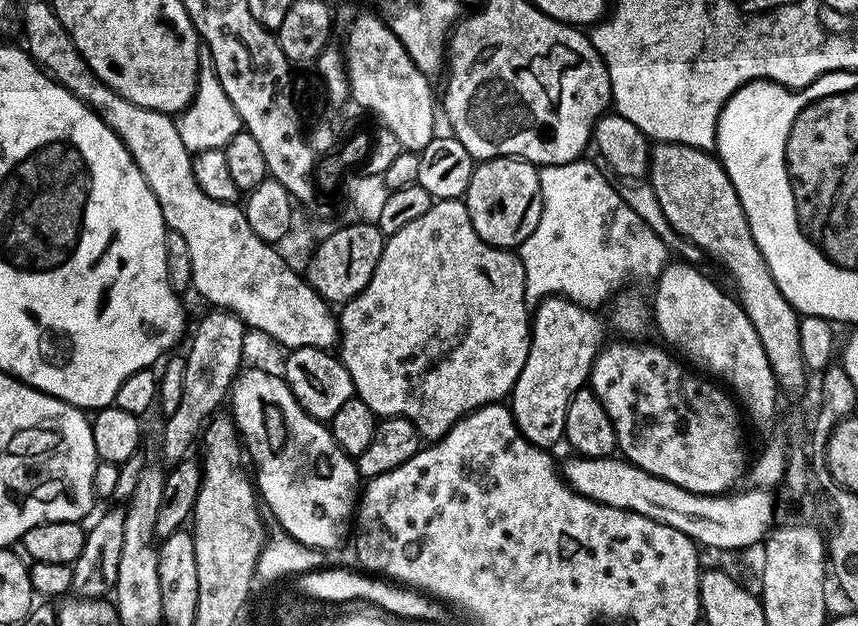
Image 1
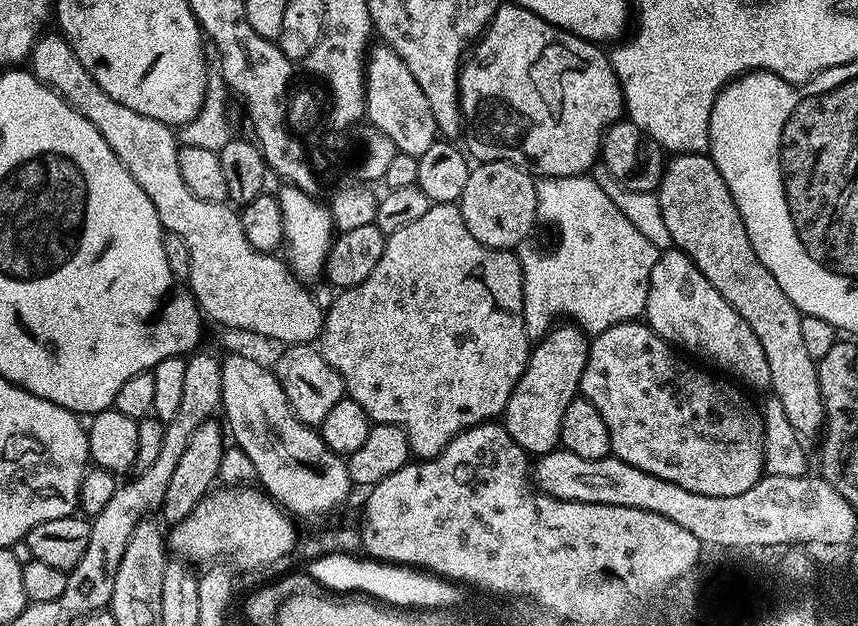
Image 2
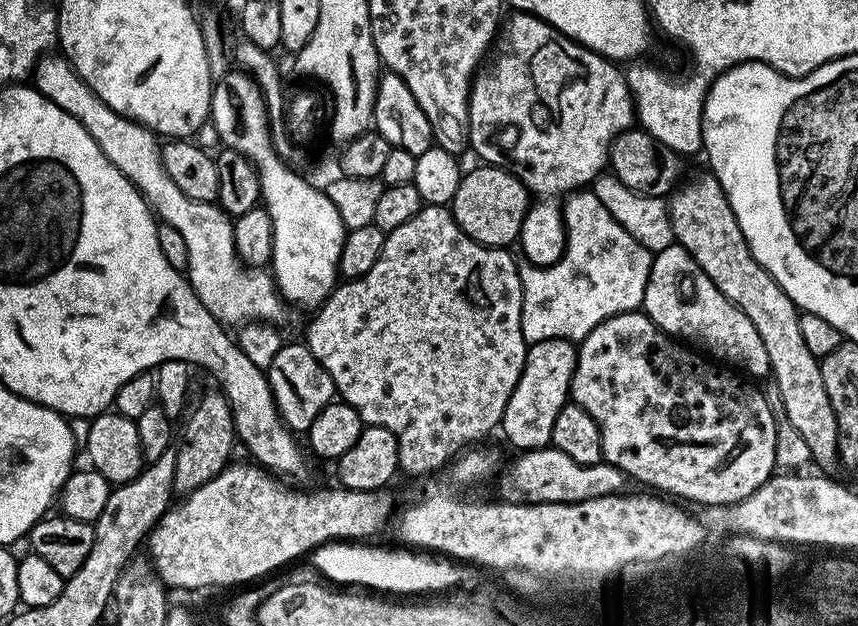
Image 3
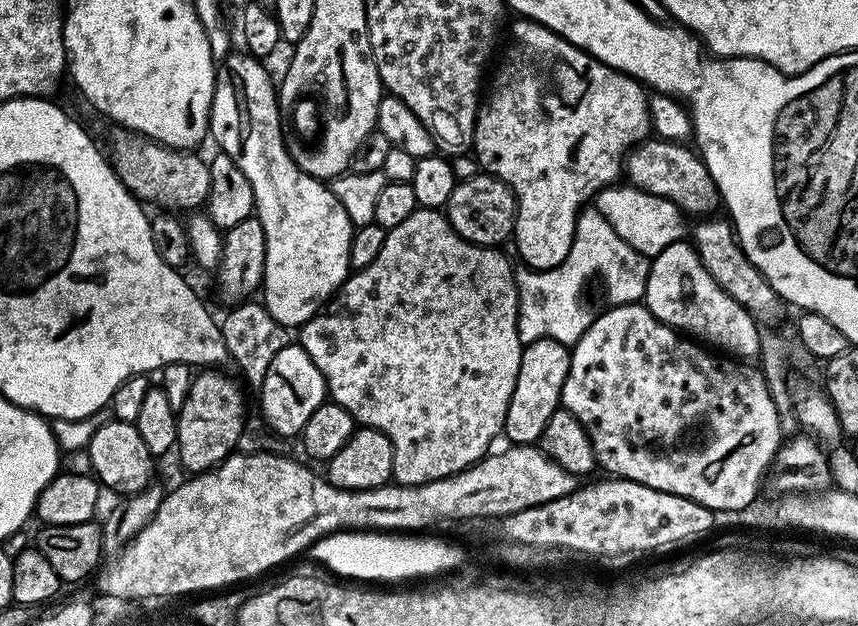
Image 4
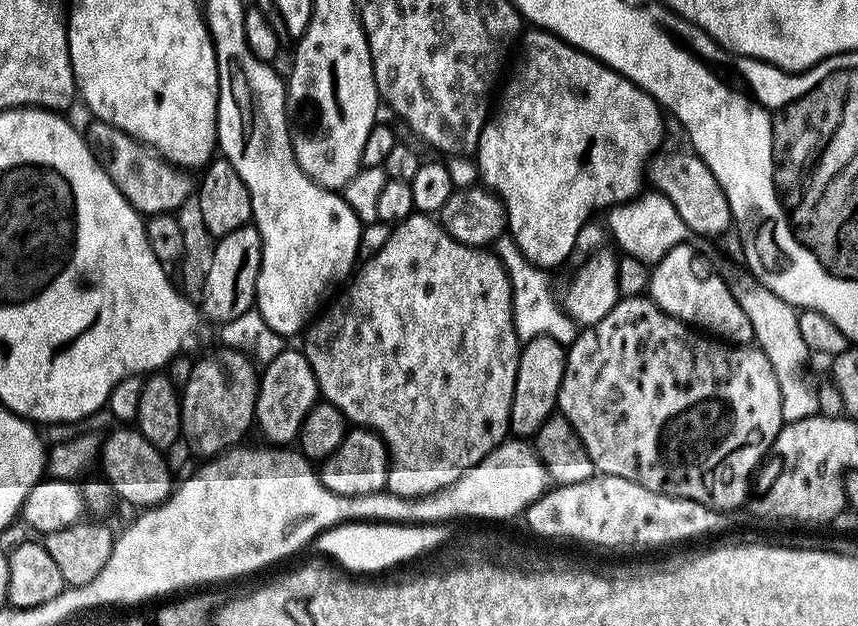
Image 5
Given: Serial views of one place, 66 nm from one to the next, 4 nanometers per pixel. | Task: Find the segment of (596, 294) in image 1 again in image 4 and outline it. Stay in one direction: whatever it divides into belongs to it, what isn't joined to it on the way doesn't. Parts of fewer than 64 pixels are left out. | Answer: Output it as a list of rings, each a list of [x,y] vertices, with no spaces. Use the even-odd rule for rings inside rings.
[[[585,207],[576,219],[570,254],[566,254],[566,258],[558,266],[533,270],[523,262],[515,265],[516,285],[520,295],[518,330],[521,345],[533,344],[535,340],[557,340],[569,346],[578,343],[594,319],[594,312],[588,309],[587,302],[580,300],[588,288],[588,283],[595,276],[600,276],[601,282],[604,283],[604,292],[608,295],[609,305],[634,304],[643,301],[649,263],[649,257],[639,253],[625,239],[620,238],[614,227],[610,226],[596,207]]]

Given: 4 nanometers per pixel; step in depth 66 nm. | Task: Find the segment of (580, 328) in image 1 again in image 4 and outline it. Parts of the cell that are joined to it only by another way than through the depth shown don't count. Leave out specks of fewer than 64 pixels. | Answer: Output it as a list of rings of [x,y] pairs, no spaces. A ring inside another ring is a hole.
[[[535,340],[533,344],[523,345],[514,394],[504,419],[503,435],[512,439],[509,441],[519,441],[522,444],[539,441],[546,422],[550,422],[550,414],[561,407],[560,395],[570,370],[571,357],[569,345],[557,340]]]

